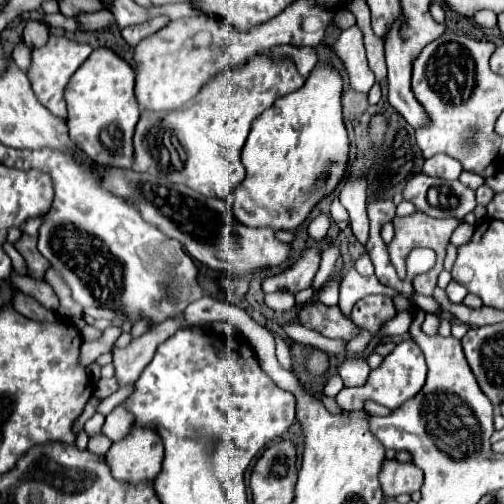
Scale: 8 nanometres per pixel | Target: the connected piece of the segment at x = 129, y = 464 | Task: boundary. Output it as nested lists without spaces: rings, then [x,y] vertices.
[[[132,427],[130,435],[118,443],[112,443],[106,453],[112,477],[126,485],[154,483],[162,471],[164,447],[154,431]]]

